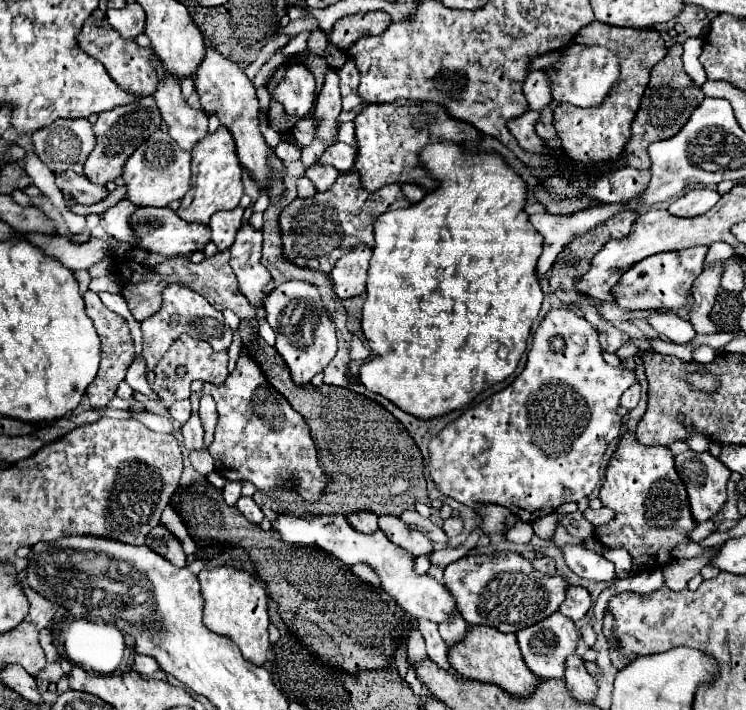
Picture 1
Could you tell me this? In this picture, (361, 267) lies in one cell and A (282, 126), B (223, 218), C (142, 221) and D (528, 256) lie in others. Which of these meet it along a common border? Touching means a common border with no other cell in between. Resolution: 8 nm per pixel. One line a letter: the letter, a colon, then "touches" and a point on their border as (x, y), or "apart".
A: apart
B: apart
C: apart
D: touches (367, 270)

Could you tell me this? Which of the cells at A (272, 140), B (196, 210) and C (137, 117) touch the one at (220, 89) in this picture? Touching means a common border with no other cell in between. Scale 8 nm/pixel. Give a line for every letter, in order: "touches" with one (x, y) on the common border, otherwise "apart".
A: touches (264, 138)
B: touches (234, 144)
C: apart

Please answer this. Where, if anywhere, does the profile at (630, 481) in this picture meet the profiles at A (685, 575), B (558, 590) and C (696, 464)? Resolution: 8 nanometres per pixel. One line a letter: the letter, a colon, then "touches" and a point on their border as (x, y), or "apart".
A: touches (666, 564)
B: apart
C: touches (685, 490)

